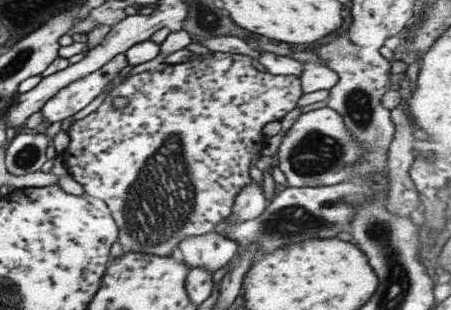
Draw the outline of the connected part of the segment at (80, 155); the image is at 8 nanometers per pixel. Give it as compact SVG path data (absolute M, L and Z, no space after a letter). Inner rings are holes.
M210 51L209 55L193 53L188 60L181 63L160 64L156 70L140 72L124 79L121 84L115 86L105 96L103 103L98 106L97 110L71 124L67 130L70 144L61 154L61 159L70 173L70 177L86 190L88 196L104 200L108 204L119 228L118 241L124 253L142 252L142 254L154 254L154 256L170 256L183 238L214 231L215 226L233 212L236 195L244 190L244 186L248 186L253 181L249 174L250 167L252 167L250 160L255 155L261 156L263 148L266 147L267 137L262 134L262 129L270 122L280 121L287 113L296 108L297 100L303 94L301 78L294 75L275 75L258 71L254 67L254 62L256 59L245 54ZM118 96L124 96L128 99L126 107L115 108L112 106L114 98L118 98Z

